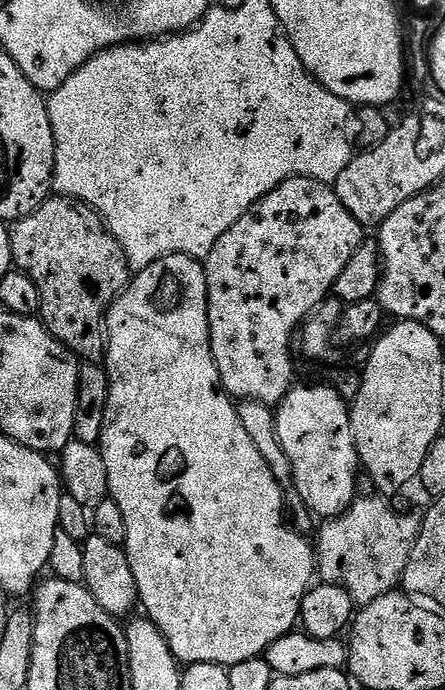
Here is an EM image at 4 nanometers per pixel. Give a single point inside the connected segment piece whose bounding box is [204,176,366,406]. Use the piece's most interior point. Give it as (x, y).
(281, 259)

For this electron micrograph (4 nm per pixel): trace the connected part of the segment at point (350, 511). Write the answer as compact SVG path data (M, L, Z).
M380 494L372 496L361 495L340 516L325 519L320 528L320 537L315 537L316 567L318 576L323 583L342 586L350 594L350 598L357 606L374 602L387 592L397 591L403 581L406 562L410 562L410 554L414 550L414 542L420 533L421 517L415 511L395 512L387 504L385 497Z

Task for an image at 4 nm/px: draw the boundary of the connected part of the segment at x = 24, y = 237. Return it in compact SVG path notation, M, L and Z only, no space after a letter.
M56 194L40 204L38 210L34 210L29 216L15 221L8 237L12 247L13 265L34 278L42 294L38 319L44 323L46 330L50 330L50 334L54 334L54 338L58 338L58 342L66 345L81 361L101 363L106 343L104 317L108 315L108 308L128 287L130 269L126 254L122 254L122 246L118 246L99 214L81 200Z

